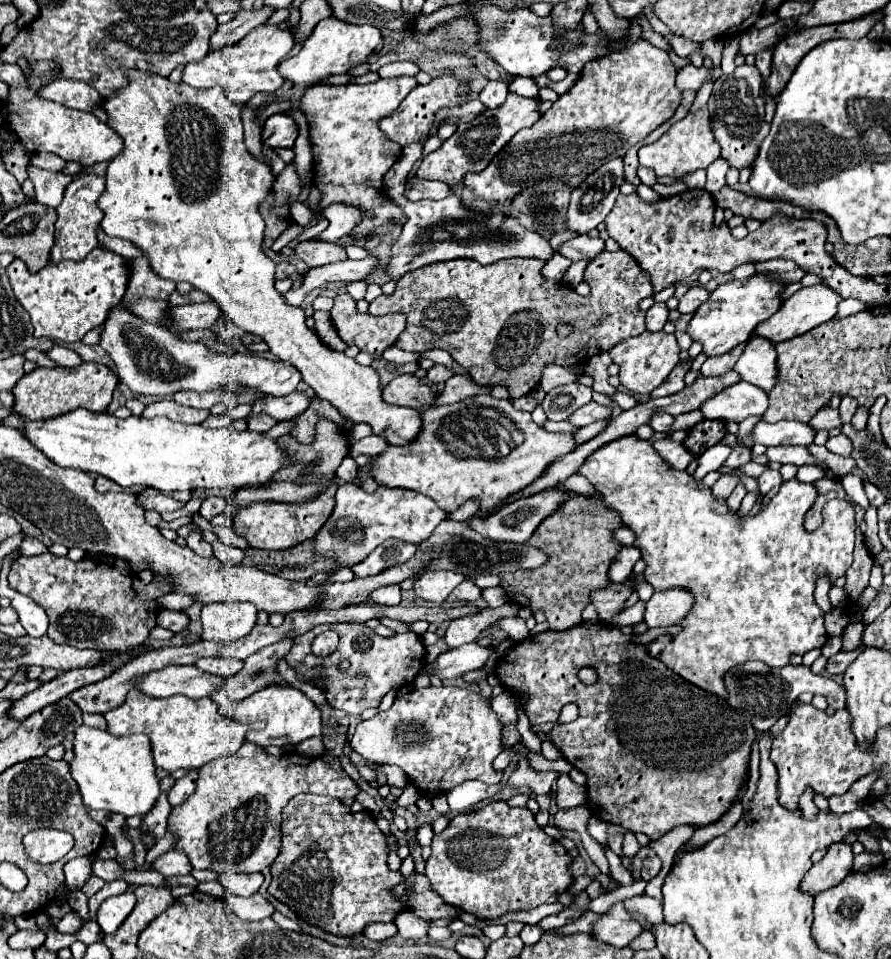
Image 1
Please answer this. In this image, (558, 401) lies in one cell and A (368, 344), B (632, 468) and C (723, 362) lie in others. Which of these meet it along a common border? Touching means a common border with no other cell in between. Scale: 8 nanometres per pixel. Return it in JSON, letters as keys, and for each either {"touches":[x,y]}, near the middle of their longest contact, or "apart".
{"A":"apart","B":"apart","C":"apart"}

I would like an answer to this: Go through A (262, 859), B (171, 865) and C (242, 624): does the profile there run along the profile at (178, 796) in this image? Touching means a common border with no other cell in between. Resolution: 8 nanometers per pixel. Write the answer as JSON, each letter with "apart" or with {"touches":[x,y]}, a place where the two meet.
{"A":{"touches":[192,793]},"B":"apart","C":"apart"}

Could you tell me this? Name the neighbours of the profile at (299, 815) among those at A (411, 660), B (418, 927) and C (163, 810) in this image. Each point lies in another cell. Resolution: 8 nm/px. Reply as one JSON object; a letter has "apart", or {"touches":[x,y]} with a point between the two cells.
{"A":"apart","B":{"touches":[414,914]},"C":"apart"}

